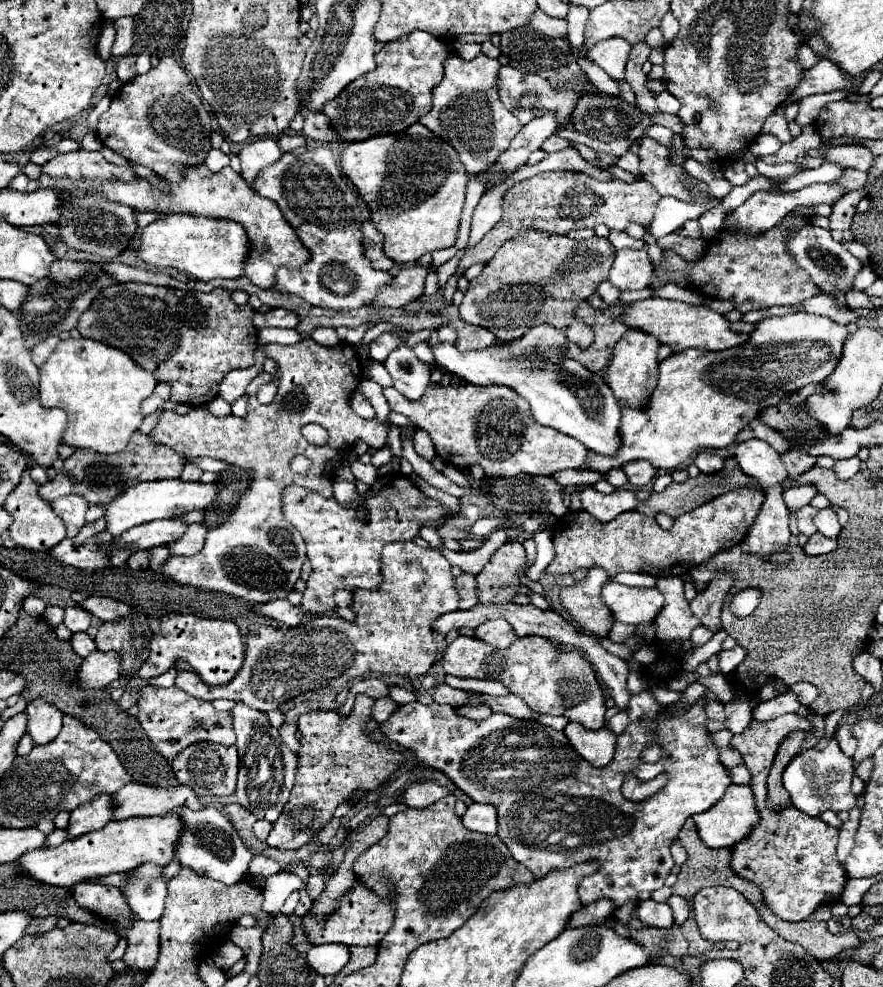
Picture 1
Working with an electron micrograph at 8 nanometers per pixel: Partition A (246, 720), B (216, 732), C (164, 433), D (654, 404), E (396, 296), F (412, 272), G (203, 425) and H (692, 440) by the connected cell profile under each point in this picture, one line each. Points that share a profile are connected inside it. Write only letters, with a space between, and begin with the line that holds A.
A
B
C G
D H
E F

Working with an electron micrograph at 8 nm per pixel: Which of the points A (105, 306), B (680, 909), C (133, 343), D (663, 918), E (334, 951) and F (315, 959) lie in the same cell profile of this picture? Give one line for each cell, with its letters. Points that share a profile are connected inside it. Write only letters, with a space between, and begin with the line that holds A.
A C
B
D
E F

